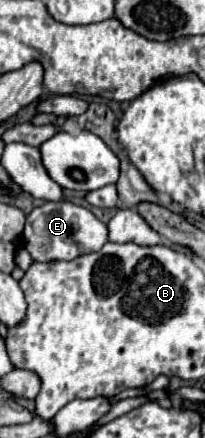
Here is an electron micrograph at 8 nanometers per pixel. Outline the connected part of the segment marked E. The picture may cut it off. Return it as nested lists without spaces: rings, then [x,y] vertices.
[[[45,202],[33,208],[27,214],[23,246],[33,260],[51,262],[51,260],[73,260],[87,252],[97,252],[107,242],[107,226],[87,208],[73,202]]]

